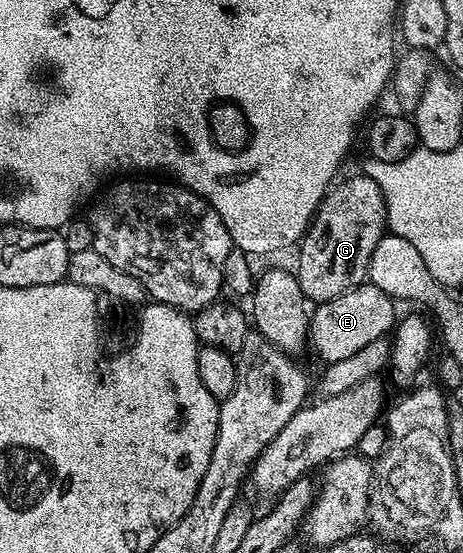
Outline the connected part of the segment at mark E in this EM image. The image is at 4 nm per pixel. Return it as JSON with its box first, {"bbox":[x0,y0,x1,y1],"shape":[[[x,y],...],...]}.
{"bbox":[309,284,396,363],"shape":[[[363,284],[327,302],[317,303],[310,316],[309,345],[323,358],[323,363],[347,359],[360,348],[365,348],[378,337],[387,337],[396,325],[395,299],[389,298],[380,288]]]}

